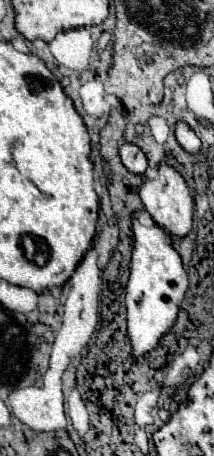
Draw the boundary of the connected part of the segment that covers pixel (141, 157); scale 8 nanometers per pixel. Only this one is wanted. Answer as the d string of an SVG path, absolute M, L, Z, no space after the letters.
M123 142L119 148L125 168L133 174L143 174L147 170L147 156L135 142Z

